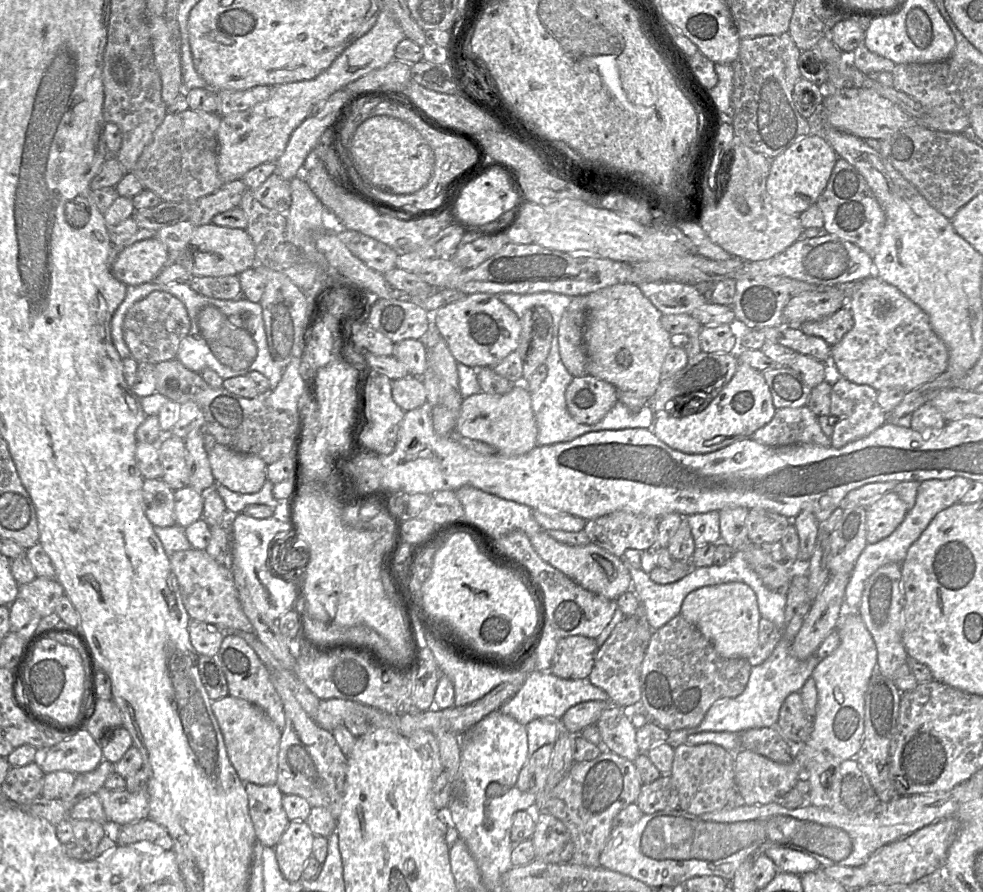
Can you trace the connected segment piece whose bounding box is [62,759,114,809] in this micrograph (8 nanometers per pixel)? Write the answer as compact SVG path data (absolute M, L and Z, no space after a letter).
M102 760L94 770L76 774L76 778L71 790L62 797L62 801L67 809L71 809L82 799L96 794L99 789L104 787L107 778L114 772L114 764Z

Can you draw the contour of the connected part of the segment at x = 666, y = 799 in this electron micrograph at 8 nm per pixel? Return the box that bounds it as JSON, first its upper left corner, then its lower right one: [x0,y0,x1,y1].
[636,775,679,814]

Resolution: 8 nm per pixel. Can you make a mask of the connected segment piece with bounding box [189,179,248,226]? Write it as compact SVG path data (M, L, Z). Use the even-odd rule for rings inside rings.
M242 179L224 183L217 191L193 202L189 220L195 226L212 223L217 214L239 207L247 190Z

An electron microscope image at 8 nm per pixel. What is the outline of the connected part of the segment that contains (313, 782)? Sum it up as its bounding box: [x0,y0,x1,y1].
[273,680,347,820]

